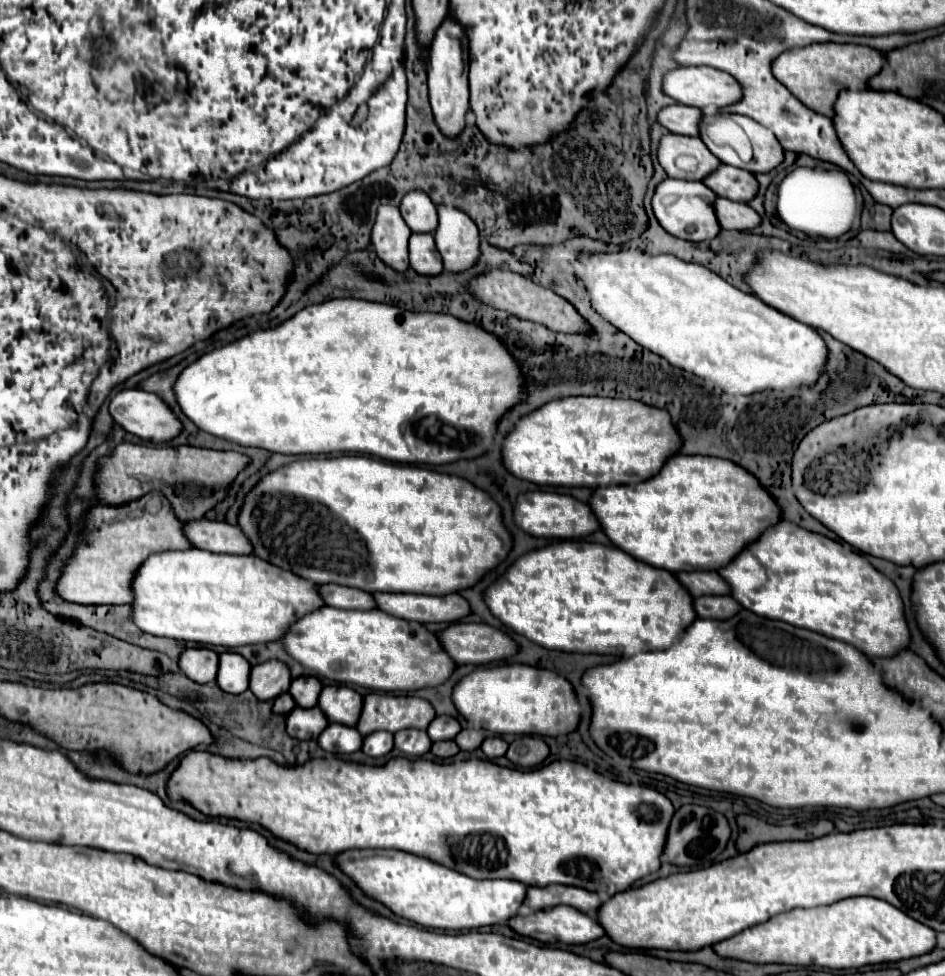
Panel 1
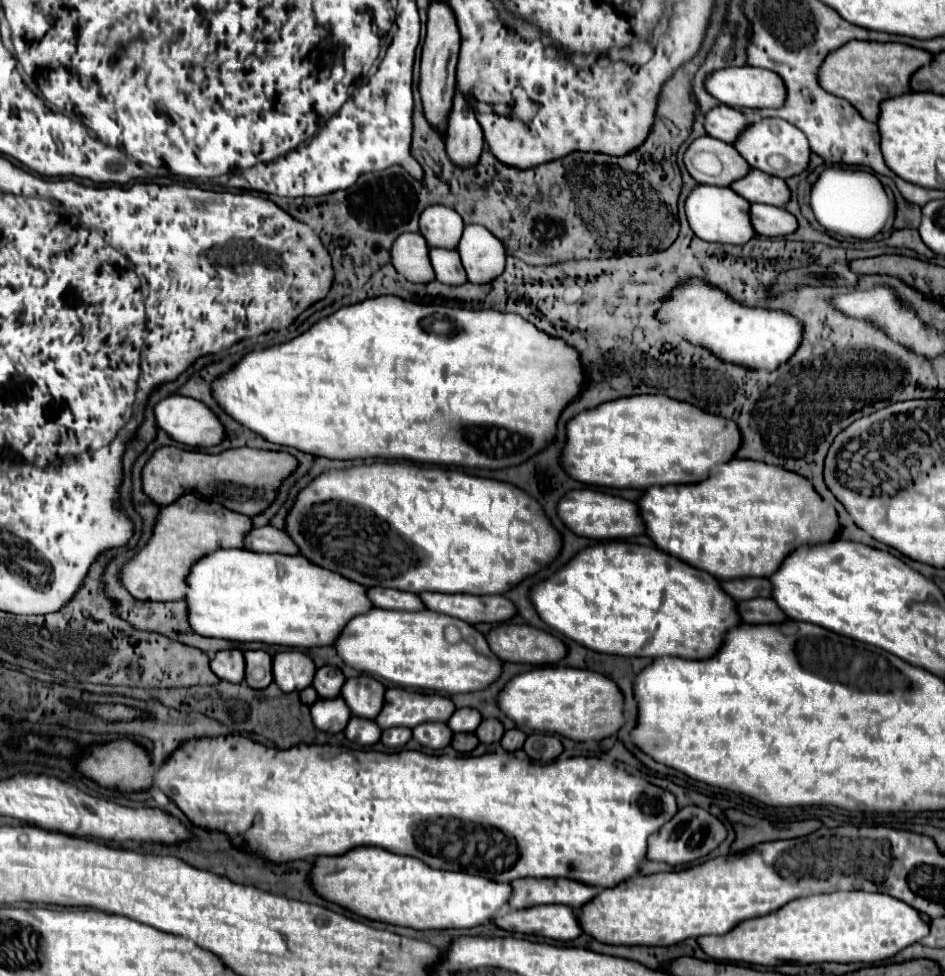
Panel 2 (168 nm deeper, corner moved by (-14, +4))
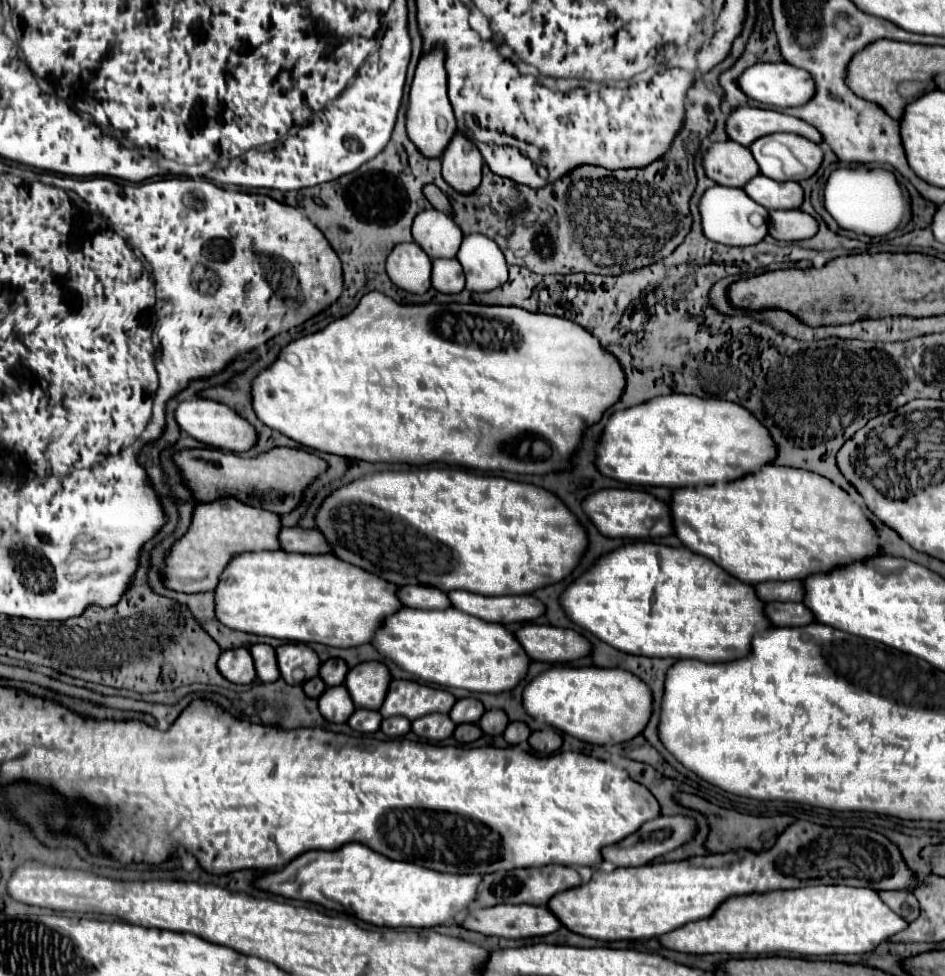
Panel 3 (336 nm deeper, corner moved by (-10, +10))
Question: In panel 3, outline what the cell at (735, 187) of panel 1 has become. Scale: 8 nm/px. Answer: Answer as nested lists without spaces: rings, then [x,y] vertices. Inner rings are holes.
[[[762,174],[750,180],[744,192],[768,210],[796,210],[804,202],[804,190],[798,182],[776,182]]]

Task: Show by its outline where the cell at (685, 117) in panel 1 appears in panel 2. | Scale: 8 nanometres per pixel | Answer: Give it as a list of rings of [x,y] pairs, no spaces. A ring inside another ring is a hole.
[[[724,104],[708,110],[704,116],[706,134],[728,144],[736,140],[736,134],[740,134],[740,126],[746,126],[746,124],[748,120],[736,108],[730,108]]]

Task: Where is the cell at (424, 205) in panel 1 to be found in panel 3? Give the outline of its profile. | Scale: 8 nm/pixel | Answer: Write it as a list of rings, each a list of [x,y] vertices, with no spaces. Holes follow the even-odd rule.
[[[424,210],[412,224],[414,242],[432,258],[456,258],[462,232],[456,222],[438,210]]]

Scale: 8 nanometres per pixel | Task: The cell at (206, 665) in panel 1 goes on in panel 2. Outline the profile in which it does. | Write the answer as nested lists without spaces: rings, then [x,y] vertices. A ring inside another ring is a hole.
[[[220,650],[212,660],[210,660],[212,672],[220,680],[228,682],[242,682],[244,680],[244,656],[240,650]]]

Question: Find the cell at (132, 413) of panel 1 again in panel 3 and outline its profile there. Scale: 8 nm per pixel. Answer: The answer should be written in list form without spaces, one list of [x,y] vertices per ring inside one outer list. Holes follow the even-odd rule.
[[[192,398],[188,402],[182,402],[176,410],[176,420],[186,434],[200,440],[202,444],[208,444],[208,446],[214,446],[220,450],[248,452],[258,442],[258,432],[246,418],[236,414],[226,404],[220,404],[220,402],[214,402],[208,398]]]

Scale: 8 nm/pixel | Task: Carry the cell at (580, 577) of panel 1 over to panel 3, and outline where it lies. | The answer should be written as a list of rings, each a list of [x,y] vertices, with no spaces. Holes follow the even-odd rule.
[[[652,542],[628,544],[598,560],[584,576],[580,576],[562,594],[566,614],[590,630],[606,644],[638,656],[650,658],[692,658],[702,662],[732,662],[746,658],[752,650],[752,638],[772,628],[764,614],[764,602],[758,600],[752,584],[744,584],[730,576],[718,564],[688,548],[672,548]]]

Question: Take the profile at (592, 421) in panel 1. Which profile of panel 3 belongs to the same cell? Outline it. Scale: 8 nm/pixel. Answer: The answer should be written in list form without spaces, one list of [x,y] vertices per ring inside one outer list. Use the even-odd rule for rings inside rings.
[[[680,394],[680,396],[658,396],[656,400],[648,400],[648,404],[640,404],[636,408],[612,414],[602,434],[596,464],[604,476],[616,478],[626,484],[686,488],[702,484],[728,484],[740,480],[772,464],[774,456],[776,444],[768,434],[768,428],[740,404]]]

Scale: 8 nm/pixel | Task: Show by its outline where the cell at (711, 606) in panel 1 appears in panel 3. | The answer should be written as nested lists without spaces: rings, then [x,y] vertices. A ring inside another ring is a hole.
[[[768,602],[766,616],[774,626],[808,626],[816,616],[800,602]]]

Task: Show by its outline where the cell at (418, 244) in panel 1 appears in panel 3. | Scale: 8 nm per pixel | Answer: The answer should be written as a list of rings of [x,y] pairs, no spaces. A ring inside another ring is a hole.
[[[456,258],[432,262],[432,286],[442,294],[458,294],[464,290],[464,272]]]

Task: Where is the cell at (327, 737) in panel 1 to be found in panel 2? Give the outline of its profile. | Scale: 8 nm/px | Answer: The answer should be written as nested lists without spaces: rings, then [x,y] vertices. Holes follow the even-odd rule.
[[[352,716],[348,726],[344,728],[344,736],[350,742],[356,742],[360,746],[372,746],[380,740],[382,730],[376,726],[374,720],[366,720],[366,718],[356,718]]]

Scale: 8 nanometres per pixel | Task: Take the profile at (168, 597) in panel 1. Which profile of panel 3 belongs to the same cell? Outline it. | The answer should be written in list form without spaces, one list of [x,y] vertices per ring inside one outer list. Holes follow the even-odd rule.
[[[284,550],[276,552],[246,552],[234,556],[220,576],[220,584],[216,588],[216,616],[228,628],[236,628],[240,632],[272,636],[294,642],[320,642],[334,648],[354,648],[362,644],[370,644],[374,640],[376,630],[384,624],[386,616],[396,614],[404,608],[398,598],[396,584],[390,584],[376,574],[364,572],[362,568],[348,564],[332,554],[292,554]]]

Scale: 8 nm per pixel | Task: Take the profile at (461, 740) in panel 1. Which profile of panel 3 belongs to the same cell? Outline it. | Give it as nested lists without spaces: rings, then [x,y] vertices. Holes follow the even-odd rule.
[[[488,710],[484,712],[484,716],[480,718],[480,728],[484,734],[490,734],[490,736],[496,736],[496,734],[502,734],[508,726],[508,716],[504,710]]]

